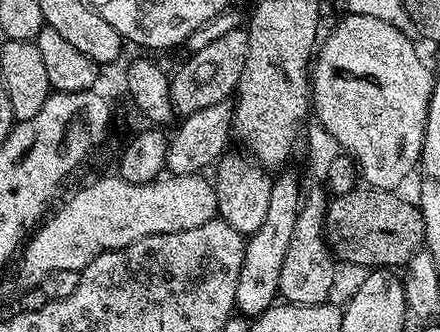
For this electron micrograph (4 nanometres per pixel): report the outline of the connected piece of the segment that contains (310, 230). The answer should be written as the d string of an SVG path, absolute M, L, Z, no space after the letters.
M323 187L307 189L278 281L279 295L291 305L315 306L330 299L330 287L335 280L337 263L325 239L327 205L328 194Z

